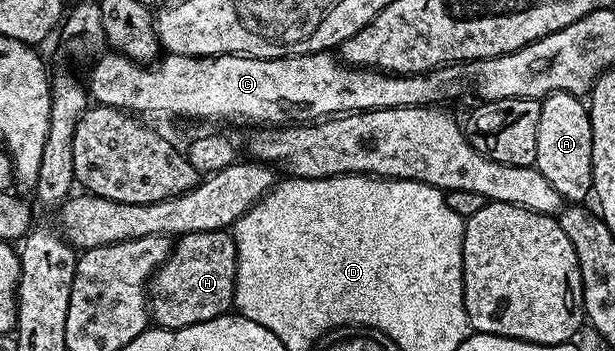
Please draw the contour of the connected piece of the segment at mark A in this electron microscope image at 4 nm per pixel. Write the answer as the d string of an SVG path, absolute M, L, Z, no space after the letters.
M552 93L540 101L536 170L568 203L584 203L592 193L592 119L590 109L574 93Z

